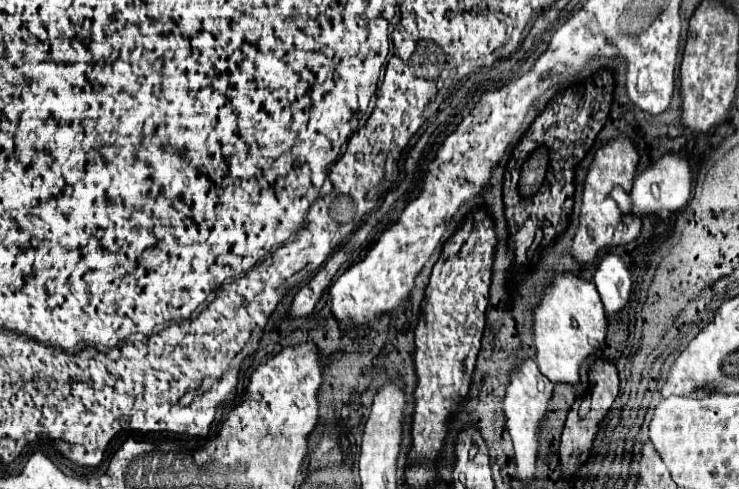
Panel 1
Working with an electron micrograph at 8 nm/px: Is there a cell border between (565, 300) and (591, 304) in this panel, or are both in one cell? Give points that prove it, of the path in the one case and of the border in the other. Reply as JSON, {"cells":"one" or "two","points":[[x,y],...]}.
{"cells":"one","points":[[578,305]]}

